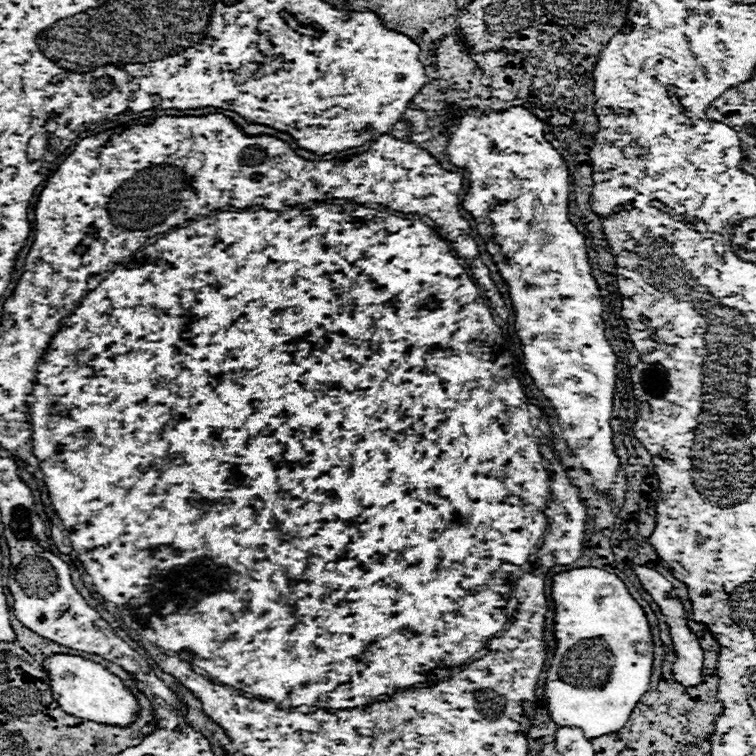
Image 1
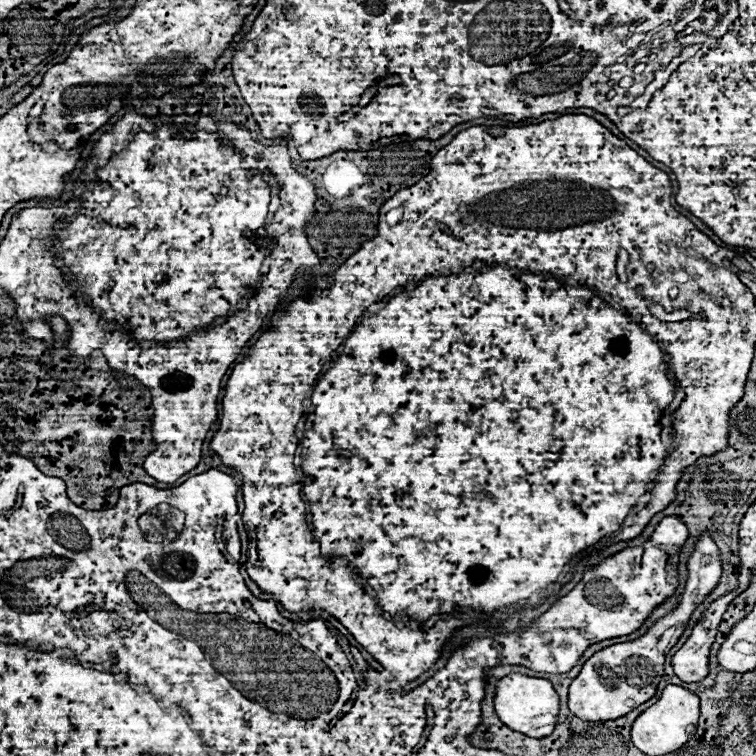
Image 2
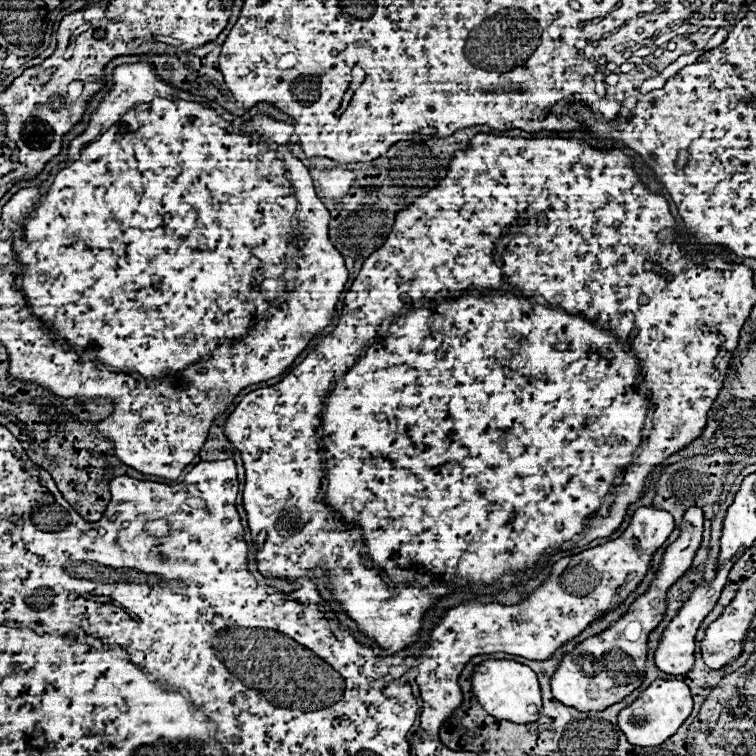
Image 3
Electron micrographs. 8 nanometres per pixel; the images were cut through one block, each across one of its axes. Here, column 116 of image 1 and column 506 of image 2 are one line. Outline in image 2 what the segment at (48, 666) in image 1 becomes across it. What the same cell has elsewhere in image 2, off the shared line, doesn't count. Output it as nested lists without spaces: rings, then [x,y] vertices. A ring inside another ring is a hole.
[[[510,674],[498,682],[494,708],[498,718],[514,732],[522,732],[530,738],[544,738],[554,732],[554,726],[558,724],[558,712],[560,712],[560,698],[552,684],[544,678],[530,678],[522,674]]]

